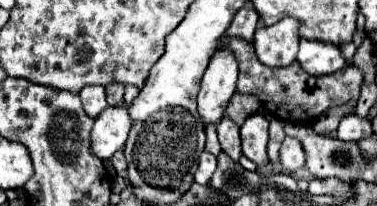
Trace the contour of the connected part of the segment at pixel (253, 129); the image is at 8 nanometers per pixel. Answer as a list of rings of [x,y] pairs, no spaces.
[[[257,112],[245,120],[241,126],[241,140],[243,140],[243,154],[253,160],[257,166],[265,166],[267,160],[267,140],[269,140],[269,120]]]

